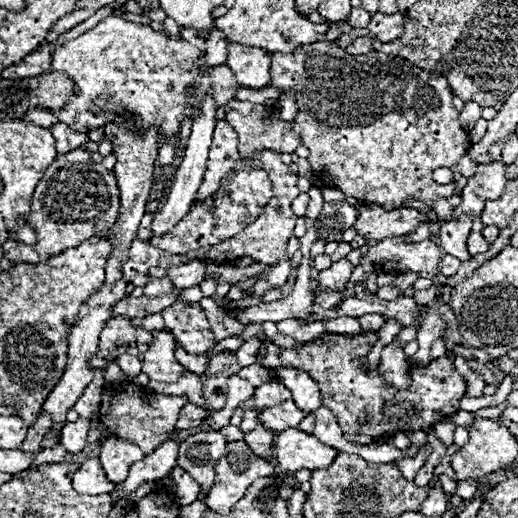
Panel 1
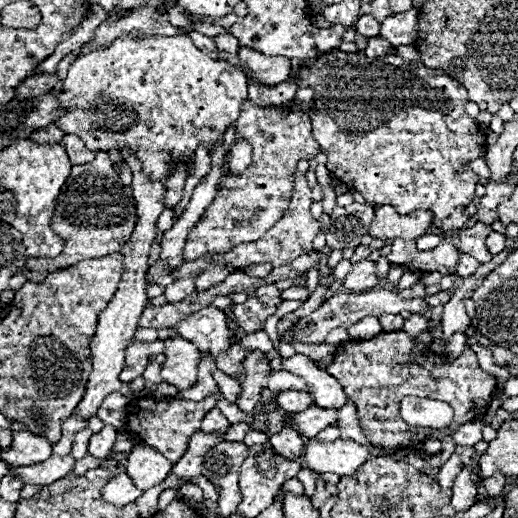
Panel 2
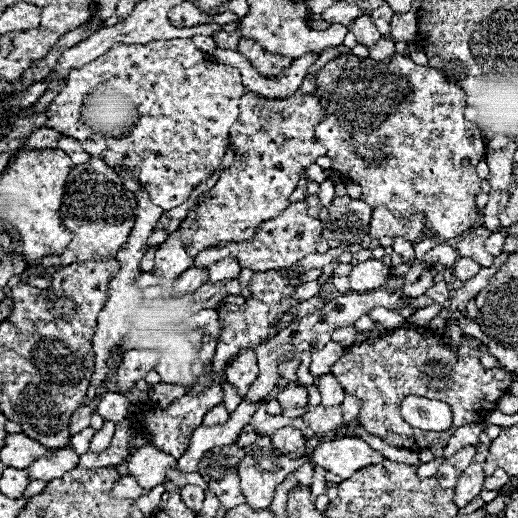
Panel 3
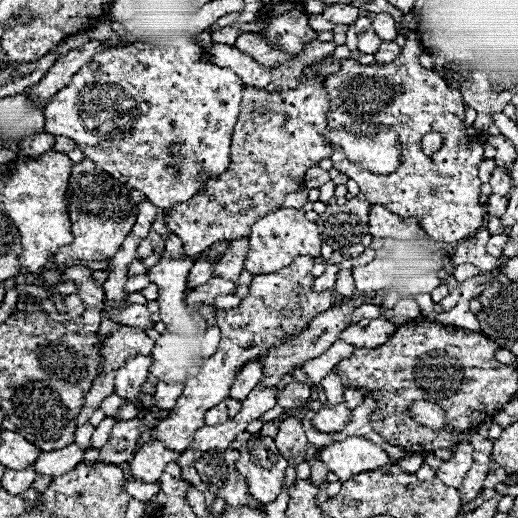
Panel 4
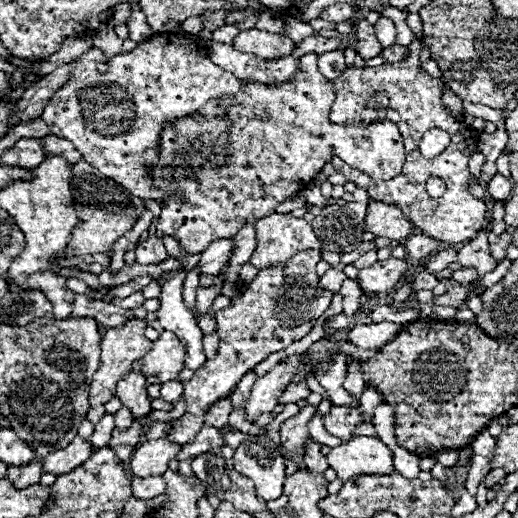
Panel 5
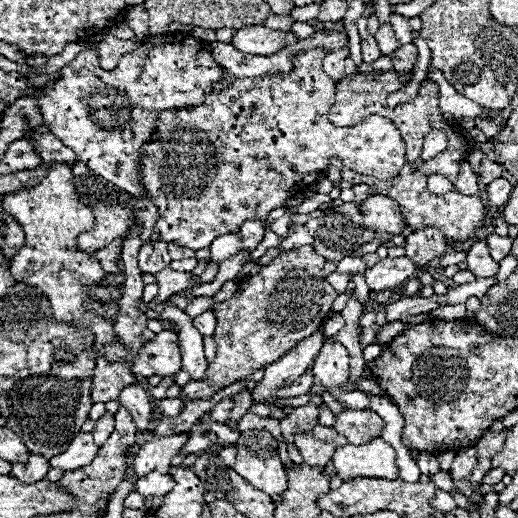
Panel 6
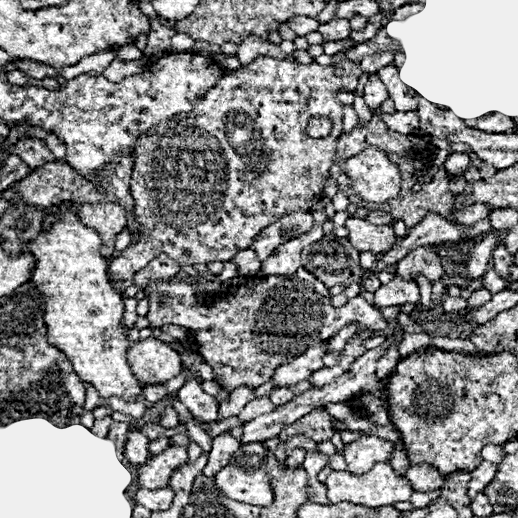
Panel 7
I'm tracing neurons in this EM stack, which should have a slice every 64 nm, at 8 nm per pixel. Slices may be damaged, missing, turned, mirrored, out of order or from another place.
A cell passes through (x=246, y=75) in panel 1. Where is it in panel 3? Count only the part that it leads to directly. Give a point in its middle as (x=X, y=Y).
(x=271, y=65)

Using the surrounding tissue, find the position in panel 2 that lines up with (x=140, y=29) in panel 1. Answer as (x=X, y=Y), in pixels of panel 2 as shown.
(x=151, y=39)

